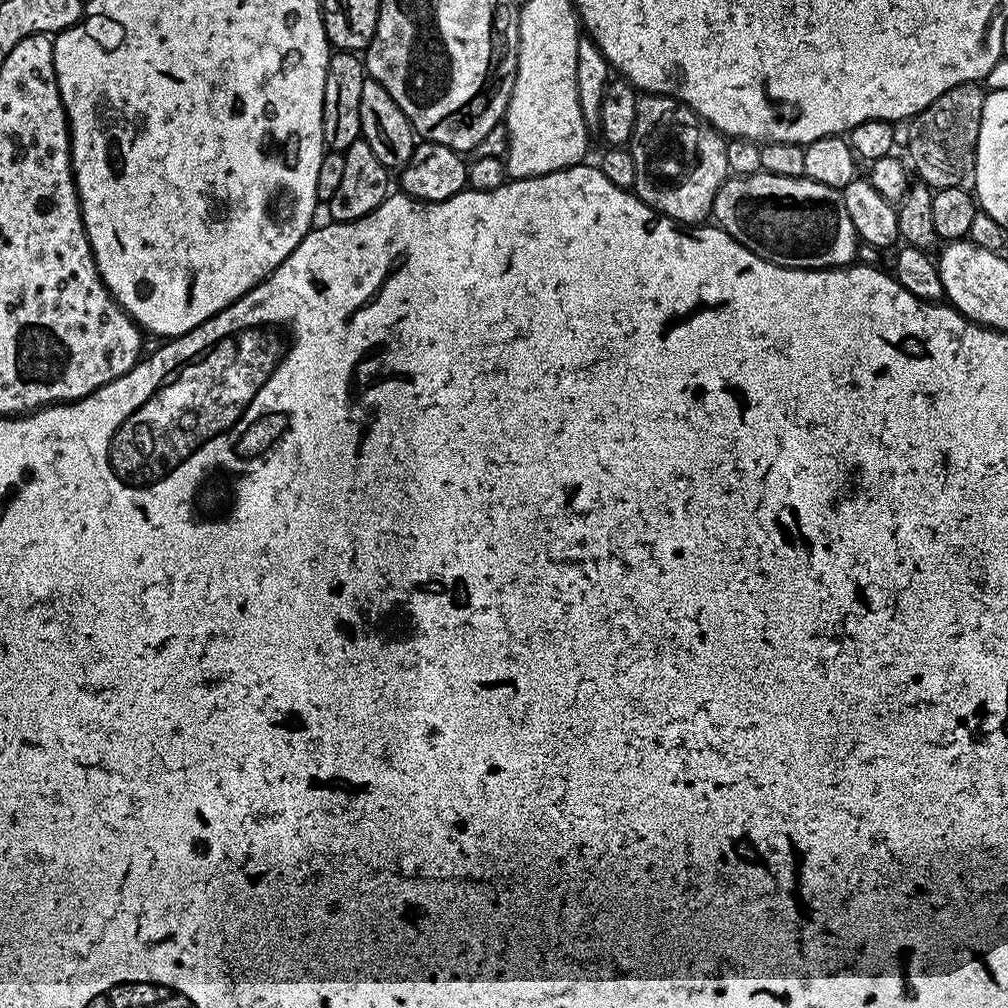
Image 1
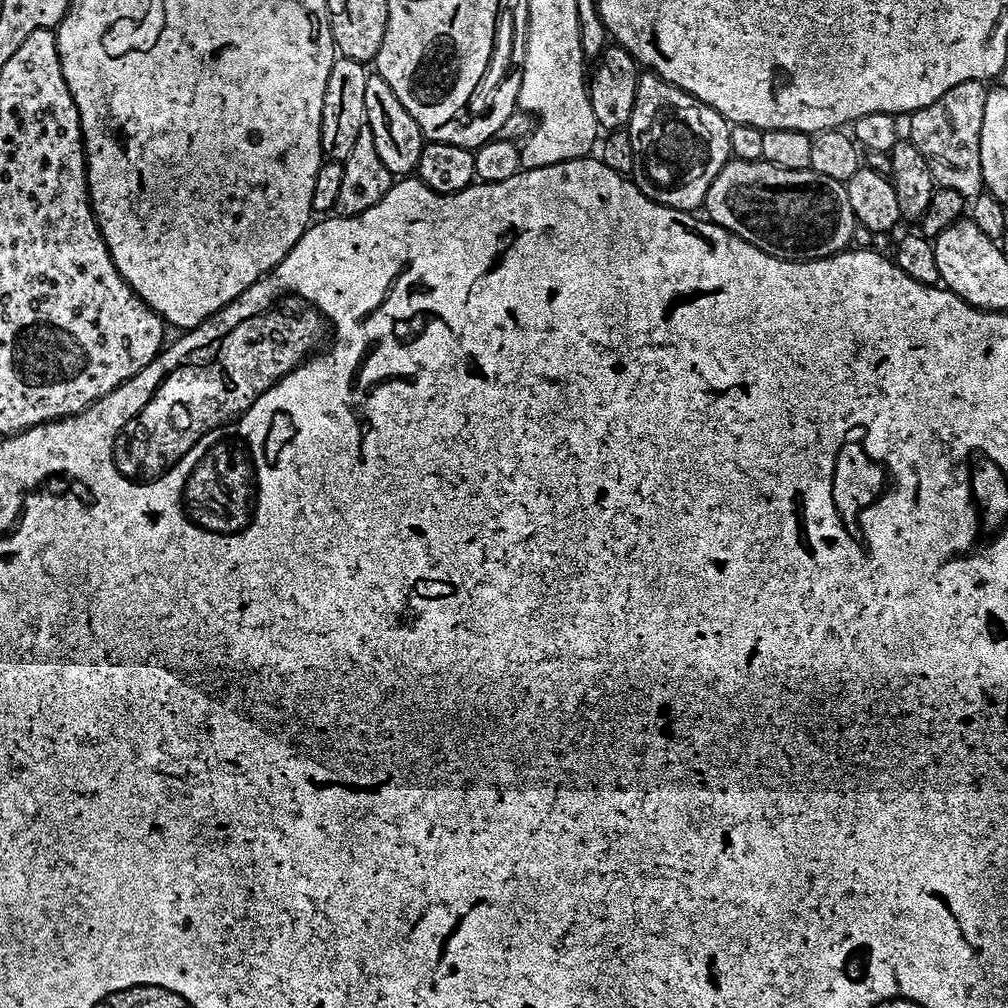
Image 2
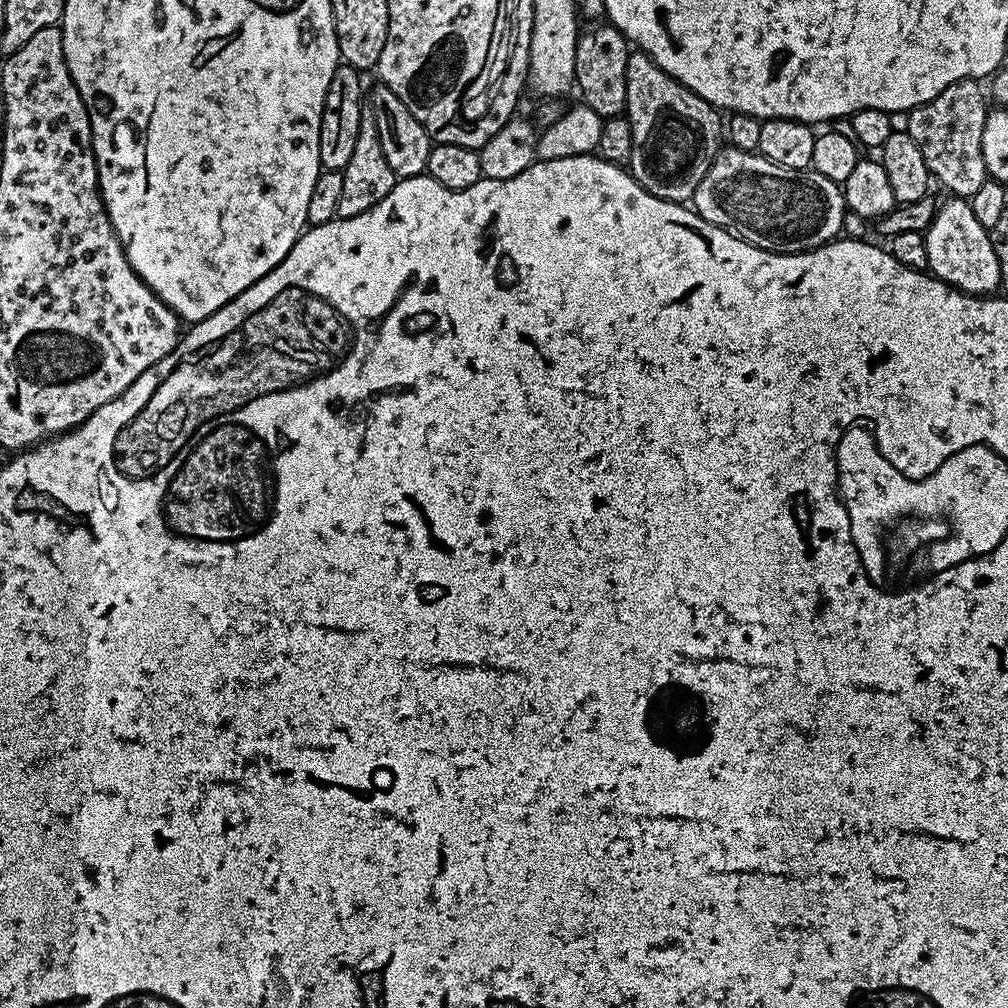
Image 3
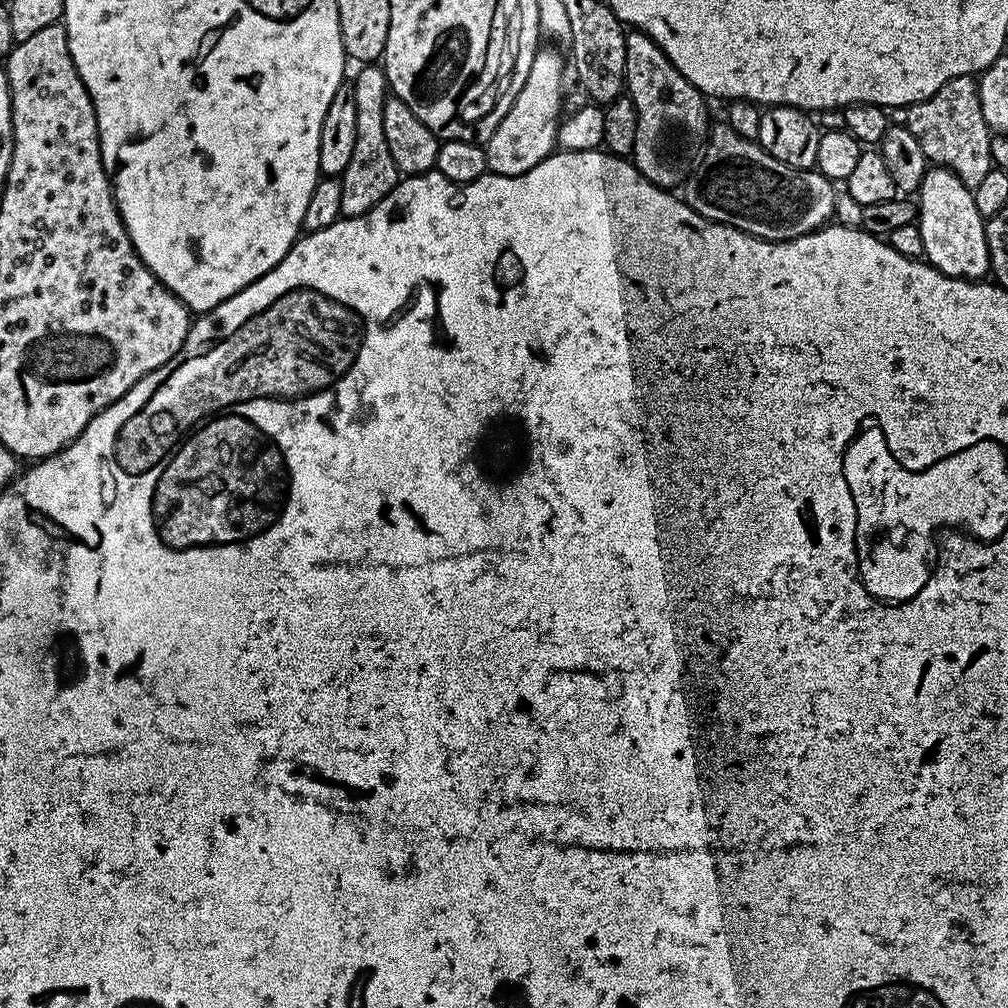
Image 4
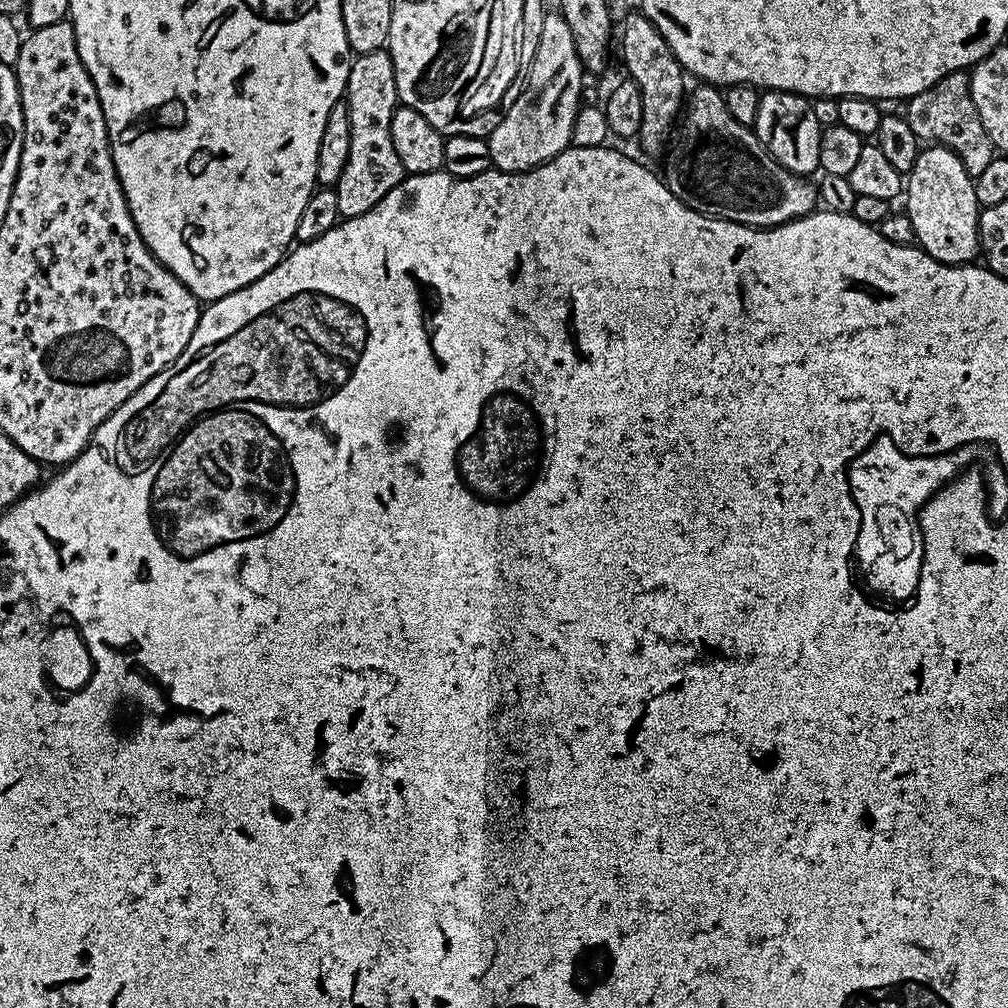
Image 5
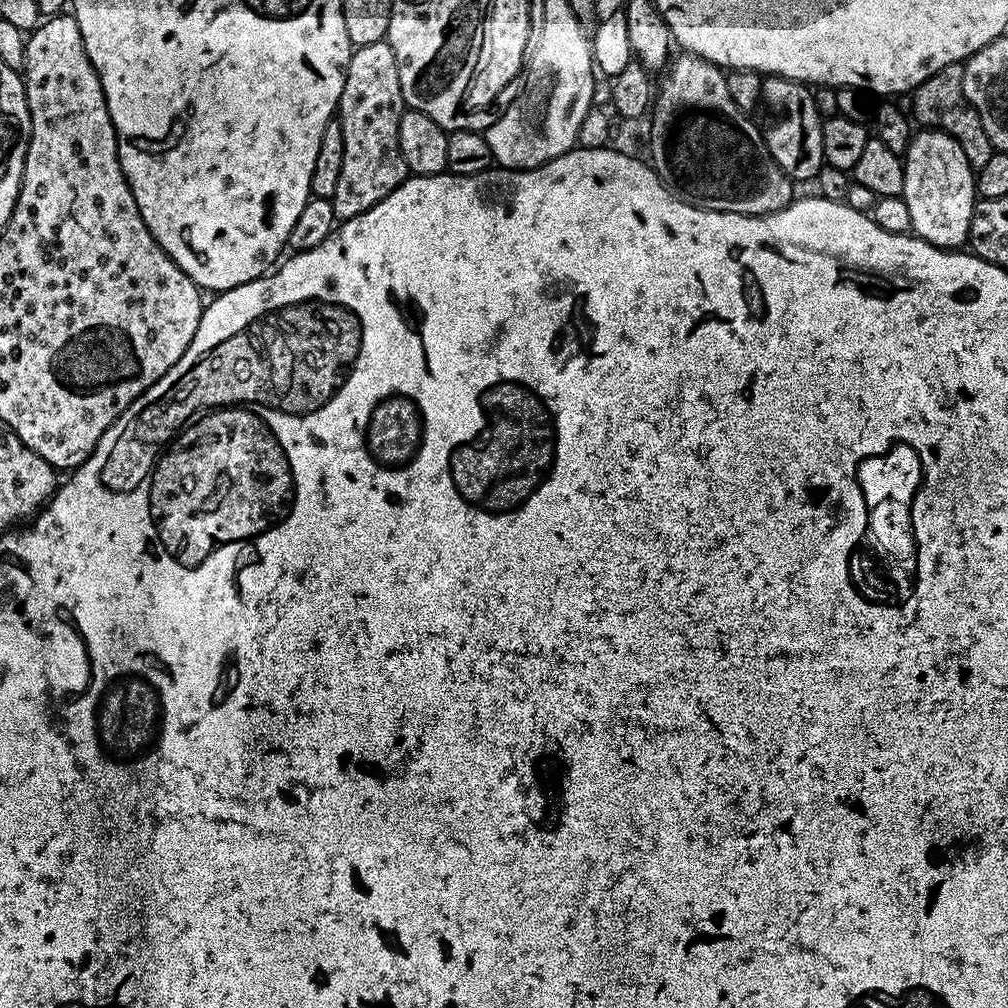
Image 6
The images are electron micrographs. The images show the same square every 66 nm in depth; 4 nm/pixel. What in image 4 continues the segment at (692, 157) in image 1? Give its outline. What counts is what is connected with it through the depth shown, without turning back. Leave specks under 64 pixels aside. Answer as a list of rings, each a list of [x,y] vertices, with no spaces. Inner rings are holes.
[[[635,30],[626,35],[624,86],[637,114],[631,159],[651,184],[665,190],[675,189],[675,184],[677,187],[686,176],[680,169],[684,159],[705,143],[710,131],[708,108],[704,105],[706,97],[672,65],[646,33]]]

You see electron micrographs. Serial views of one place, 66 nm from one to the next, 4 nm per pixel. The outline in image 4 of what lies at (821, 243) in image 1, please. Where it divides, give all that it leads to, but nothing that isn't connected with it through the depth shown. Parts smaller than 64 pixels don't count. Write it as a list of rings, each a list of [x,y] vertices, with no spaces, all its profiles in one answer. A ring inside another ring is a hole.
[[[720,122],[720,124],[713,123],[711,125],[710,131],[706,137],[706,143],[703,145],[699,156],[700,165],[697,166],[696,173],[694,173],[693,176],[691,173],[691,175],[683,181],[682,189],[684,188],[684,192],[682,191],[682,199],[684,203],[691,206],[698,215],[706,217],[706,219],[712,221],[713,224],[729,224],[730,227],[737,228],[739,232],[745,232],[751,236],[756,236],[760,240],[770,240],[775,242],[778,240],[793,240],[799,236],[817,232],[818,229],[825,227],[825,225],[833,219],[832,211],[836,208],[836,192],[832,189],[835,188],[833,181],[828,180],[822,173],[815,170],[809,170],[807,168],[791,168],[782,162],[778,162],[778,158],[774,158],[765,148],[761,148],[757,141],[744,140],[741,138],[740,135],[727,124],[727,122]]]

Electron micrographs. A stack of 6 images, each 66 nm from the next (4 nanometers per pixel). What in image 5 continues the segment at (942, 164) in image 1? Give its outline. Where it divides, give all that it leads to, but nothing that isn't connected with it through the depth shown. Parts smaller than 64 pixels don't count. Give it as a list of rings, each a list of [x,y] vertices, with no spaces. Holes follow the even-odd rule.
[[[967,71],[946,74],[946,78],[934,82],[930,90],[922,90],[922,94],[907,101],[906,115],[910,130],[914,130],[921,142],[948,148],[958,154],[962,166],[966,166],[966,170],[975,178],[992,161],[994,145],[982,126],[982,118],[978,118],[978,110],[974,106],[970,90],[971,81],[972,77]]]

